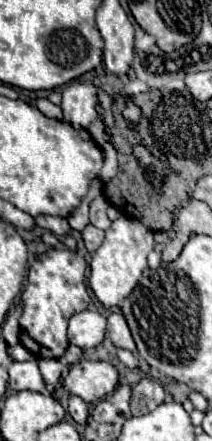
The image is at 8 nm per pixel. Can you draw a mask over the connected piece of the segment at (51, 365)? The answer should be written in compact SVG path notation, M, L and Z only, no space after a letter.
M40 358L38 366L40 366L40 372L42 372L44 382L48 386L48 392L54 392L54 386L58 384L60 374L62 374L62 364L58 360L54 360L54 358L50 358L50 360Z

